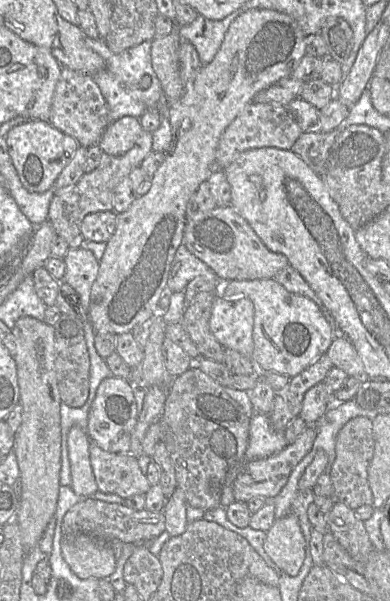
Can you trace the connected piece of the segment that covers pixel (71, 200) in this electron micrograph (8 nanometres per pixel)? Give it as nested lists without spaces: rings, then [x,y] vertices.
[[[142,131],[135,145],[126,153],[112,156],[101,154],[98,166],[73,185],[56,190],[50,202],[47,220],[52,224],[58,237],[64,239],[69,248],[78,248],[84,240],[80,226],[86,215],[98,211],[113,210],[113,195],[115,188],[135,167],[140,166],[143,159],[152,151],[153,133]]]

